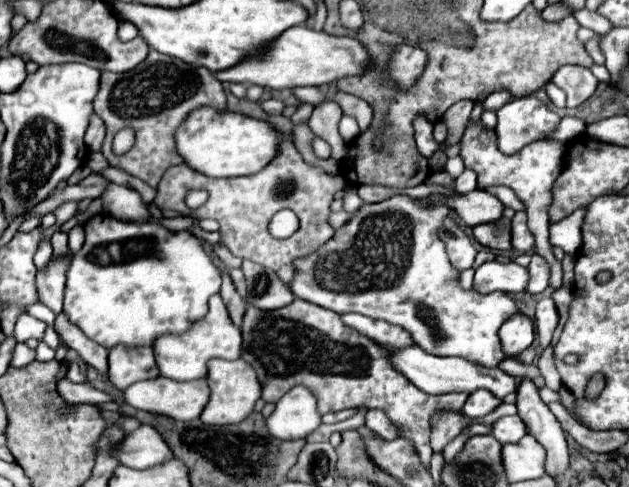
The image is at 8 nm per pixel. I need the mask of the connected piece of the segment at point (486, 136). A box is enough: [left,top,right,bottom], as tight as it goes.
[460,120,566,290]

